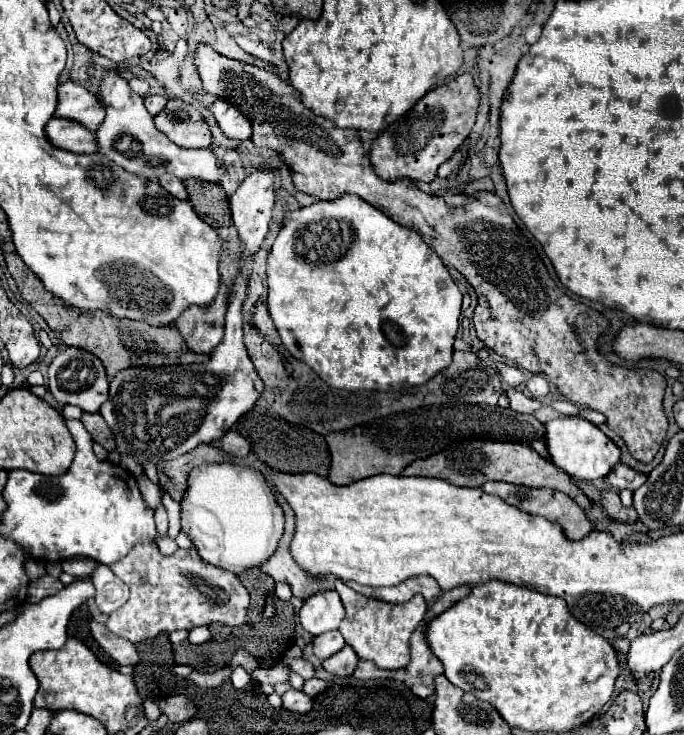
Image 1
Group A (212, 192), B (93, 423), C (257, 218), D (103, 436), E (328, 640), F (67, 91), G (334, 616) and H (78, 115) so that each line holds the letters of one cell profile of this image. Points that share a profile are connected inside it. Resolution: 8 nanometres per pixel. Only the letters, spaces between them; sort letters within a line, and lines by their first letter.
A
B D
C
E
F H
G

